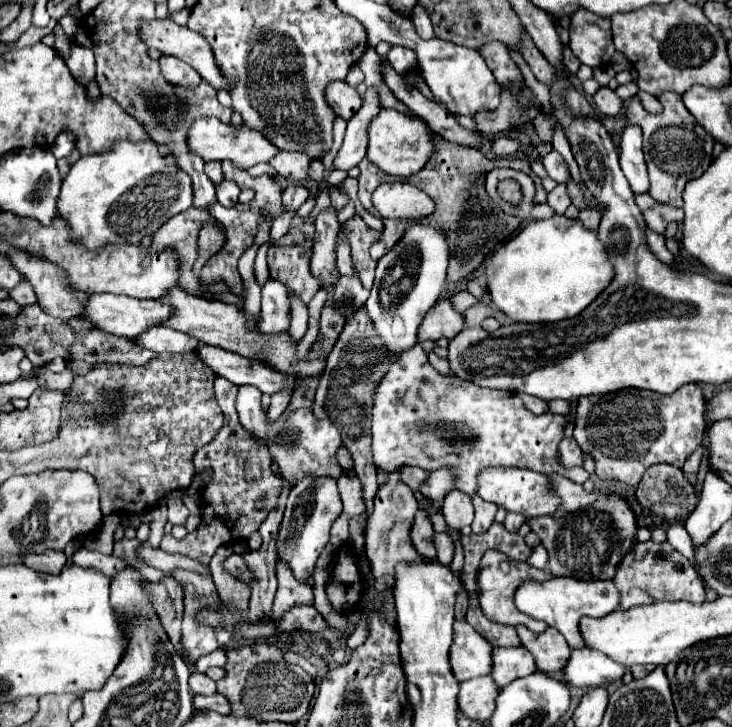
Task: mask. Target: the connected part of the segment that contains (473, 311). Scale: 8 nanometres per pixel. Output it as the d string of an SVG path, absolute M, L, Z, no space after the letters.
M477 303L477 305L469 307L469 309L463 313L463 317L465 317L465 327L477 327L477 325L481 325L481 321L483 321L485 317L495 317L495 319L497 319L499 323L503 323L503 325L509 323L509 319L505 319L501 311L489 307L489 305L483 305L483 303Z

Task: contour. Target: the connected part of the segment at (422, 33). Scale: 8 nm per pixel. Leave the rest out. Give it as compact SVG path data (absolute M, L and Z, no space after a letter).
M417 3L414 7L411 19L417 34L421 38L434 37L434 30L431 19L420 3Z

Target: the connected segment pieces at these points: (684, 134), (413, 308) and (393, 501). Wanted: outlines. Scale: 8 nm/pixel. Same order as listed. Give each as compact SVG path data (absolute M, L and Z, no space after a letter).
M663 93L659 101L663 105L663 113L653 115L643 109L637 97L633 97L627 107L627 123L639 125L643 129L643 153L649 167L651 197L655 201L665 201L669 205L681 207L683 205L681 193L687 181L699 177L711 165L711 151L713 151L715 139L685 109L681 95Z
M423 223L409 225L395 247L377 261L373 289L365 307L375 323L381 343L389 349L389 353L399 355L417 343L417 327L423 315L445 291L447 265L449 241L445 231Z
M395 469L387 475L385 483L379 487L375 497L375 511L367 521L367 535L365 535L365 551L371 559L371 571L377 579L377 589L383 589L385 585L393 587L393 567L399 561L415 561L417 551L411 545L409 529L411 521L419 509L419 503L413 495L413 491L401 481L401 469Z

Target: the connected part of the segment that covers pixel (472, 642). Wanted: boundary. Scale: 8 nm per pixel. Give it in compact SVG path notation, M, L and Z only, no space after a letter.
M455 621L449 663L457 681L489 675L491 649L493 647L467 621Z

